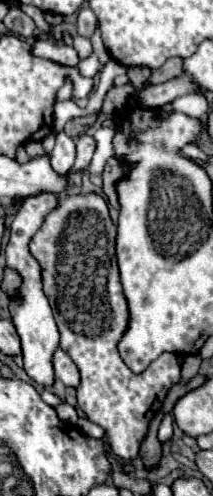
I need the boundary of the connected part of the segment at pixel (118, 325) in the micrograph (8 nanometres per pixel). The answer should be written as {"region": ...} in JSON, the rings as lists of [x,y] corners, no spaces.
{"region":[[[97,192],[77,194],[61,198],[57,208],[43,218],[41,228],[33,234],[29,242],[29,252],[41,266],[43,292],[51,302],[61,332],[59,348],[71,356],[71,360],[81,372],[81,384],[77,386],[77,402],[87,414],[87,418],[105,430],[113,454],[123,460],[133,460],[139,456],[139,448],[147,434],[149,422],[161,410],[167,390],[181,380],[181,368],[177,364],[175,354],[163,354],[153,360],[145,372],[133,374],[117,354],[117,342],[121,340],[121,334],[125,332],[125,326],[129,322],[129,310],[119,282],[115,236],[117,228],[109,218],[107,202]]]}

